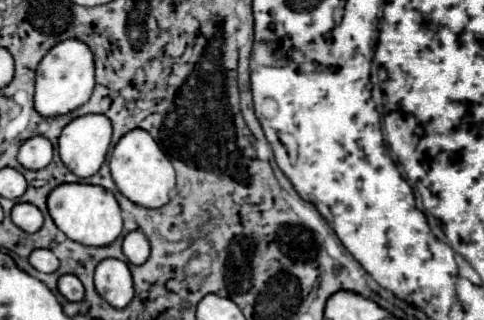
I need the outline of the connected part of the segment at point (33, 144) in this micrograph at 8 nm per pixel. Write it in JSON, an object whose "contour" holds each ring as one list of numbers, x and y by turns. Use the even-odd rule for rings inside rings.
{"contour":[[42,135,30,137,28,141,22,143,18,161,22,163,22,167,32,169,32,171,46,167,52,161,52,143]]}

